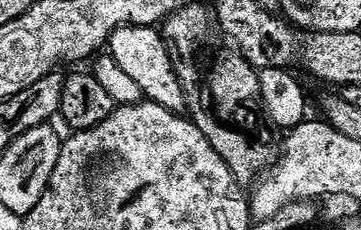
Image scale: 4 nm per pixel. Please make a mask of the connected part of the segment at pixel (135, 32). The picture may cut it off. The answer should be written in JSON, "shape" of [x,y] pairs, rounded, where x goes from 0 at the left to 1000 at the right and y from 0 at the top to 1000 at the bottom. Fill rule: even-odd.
{"shape":[[[338,109],[332,126],[313,135],[302,183],[302,243],[335,274],[341,304],[377,352],[380,378],[391,378],[404,435],[488,483],[518,457],[518,413],[496,352],[476,217],[438,122],[413,109]]]}

